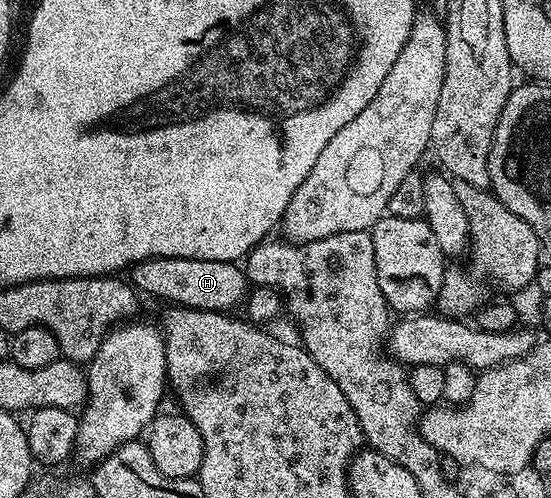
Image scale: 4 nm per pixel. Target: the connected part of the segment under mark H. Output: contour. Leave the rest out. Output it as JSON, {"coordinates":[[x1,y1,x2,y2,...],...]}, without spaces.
{"coordinates":[[160,257,159,259,146,259,143,263,136,263,129,268,128,279,135,288,138,287,146,295,154,299,163,299,163,304,191,307,201,311,233,312,234,306,241,304,248,294,248,280,246,272,237,262,224,261,196,261,184,257]]}

